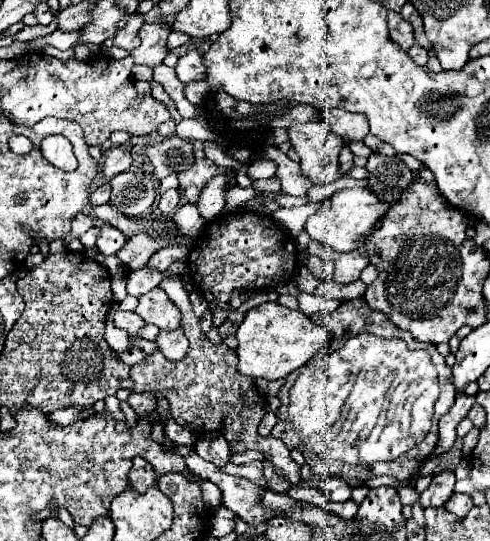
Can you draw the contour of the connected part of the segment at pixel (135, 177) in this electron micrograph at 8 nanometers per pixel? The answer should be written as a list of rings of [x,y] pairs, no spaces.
[[[121,172],[111,178],[111,206],[123,216],[143,214],[155,200],[153,180],[141,172]]]

